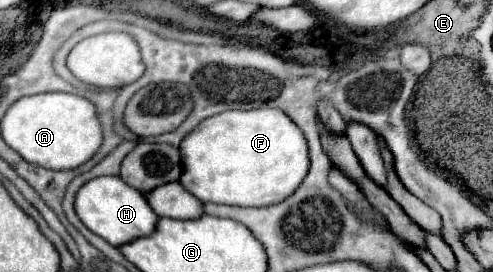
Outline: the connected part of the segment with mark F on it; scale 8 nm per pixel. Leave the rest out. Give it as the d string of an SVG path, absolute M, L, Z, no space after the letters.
M258 108L250 112L222 112L200 122L182 142L182 178L178 182L200 202L232 206L270 206L286 200L304 180L310 158L304 134L278 108Z

